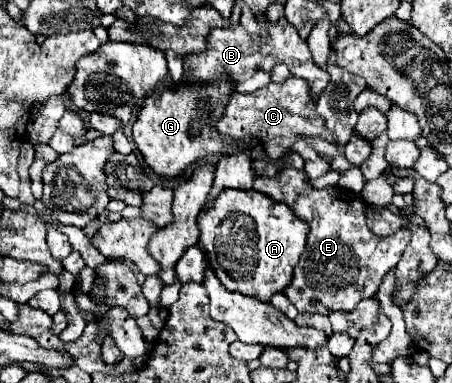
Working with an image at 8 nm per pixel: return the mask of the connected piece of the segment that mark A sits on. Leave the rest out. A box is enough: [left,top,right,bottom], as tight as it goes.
[197,188,309,302]

